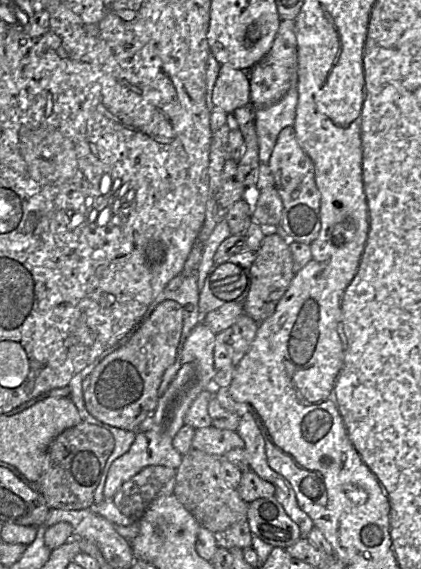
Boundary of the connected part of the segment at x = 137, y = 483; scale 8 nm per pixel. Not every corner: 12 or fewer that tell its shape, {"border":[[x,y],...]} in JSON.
{"border":[[148,466],[122,484],[112,502],[139,520],[172,495],[176,469]]}

